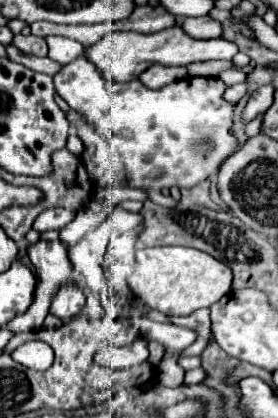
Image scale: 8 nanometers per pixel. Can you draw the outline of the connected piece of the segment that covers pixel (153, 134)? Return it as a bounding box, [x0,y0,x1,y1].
[53,56,235,202]

